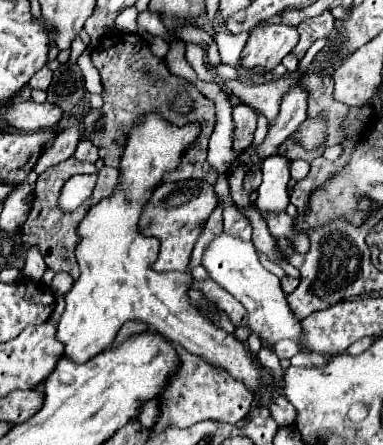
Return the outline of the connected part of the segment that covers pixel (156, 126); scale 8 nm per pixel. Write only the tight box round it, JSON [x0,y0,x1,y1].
[56,112,284,398]

